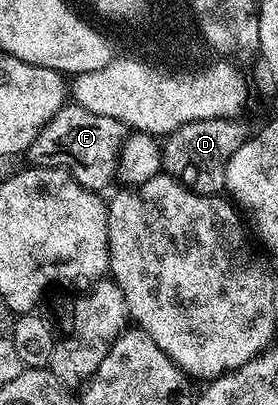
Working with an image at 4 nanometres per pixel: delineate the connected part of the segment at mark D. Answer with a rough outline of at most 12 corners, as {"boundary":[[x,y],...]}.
{"boundary":[[243,118],[194,120],[162,143],[162,171],[202,196],[227,186],[252,135]]}

